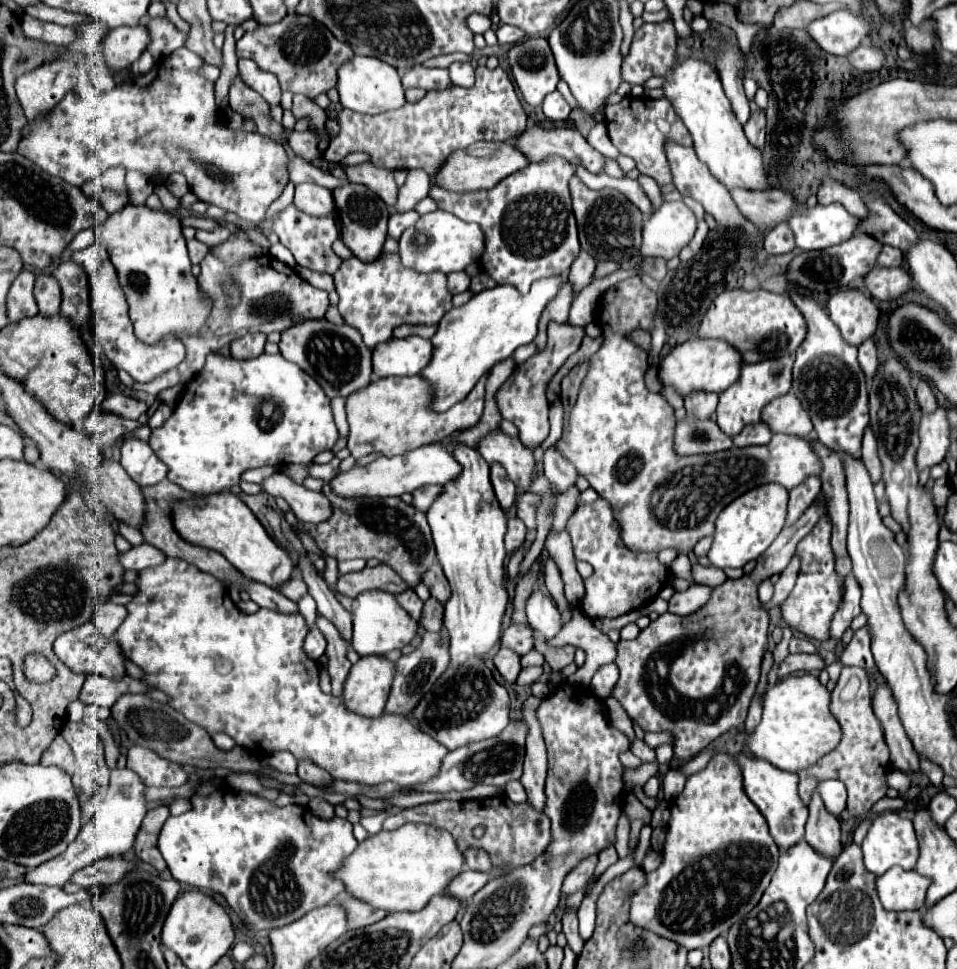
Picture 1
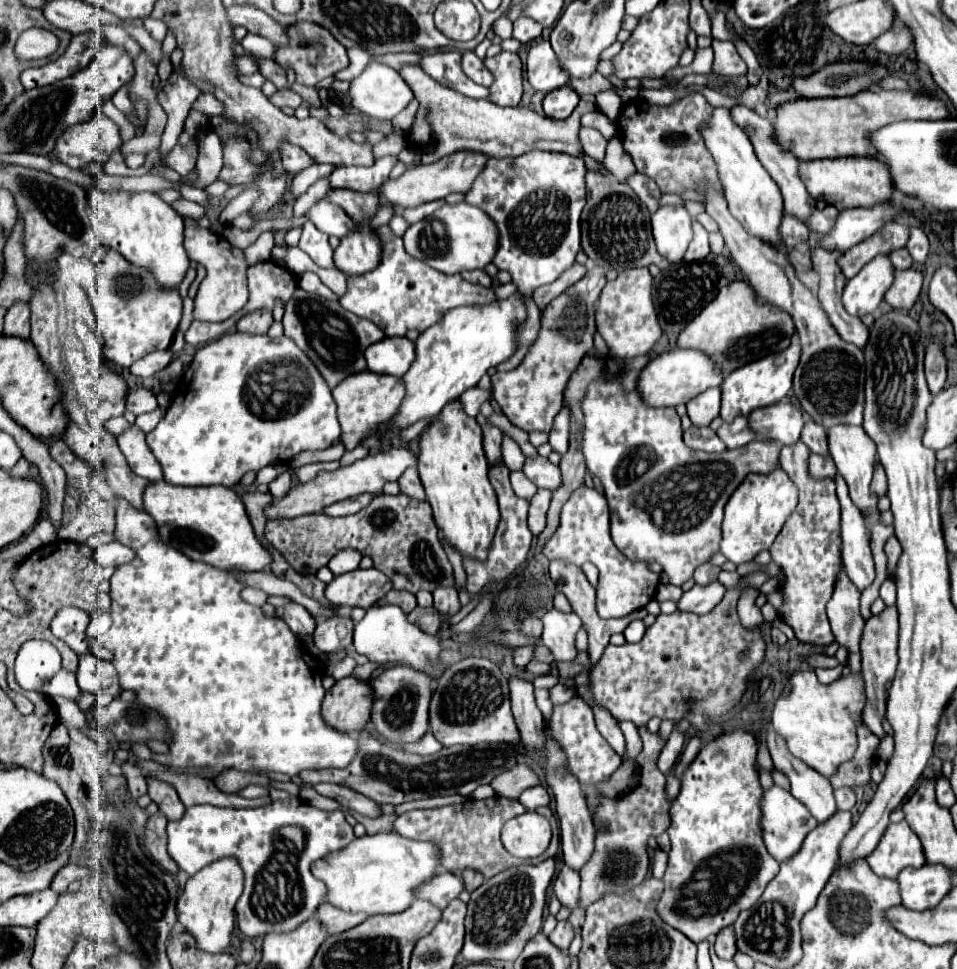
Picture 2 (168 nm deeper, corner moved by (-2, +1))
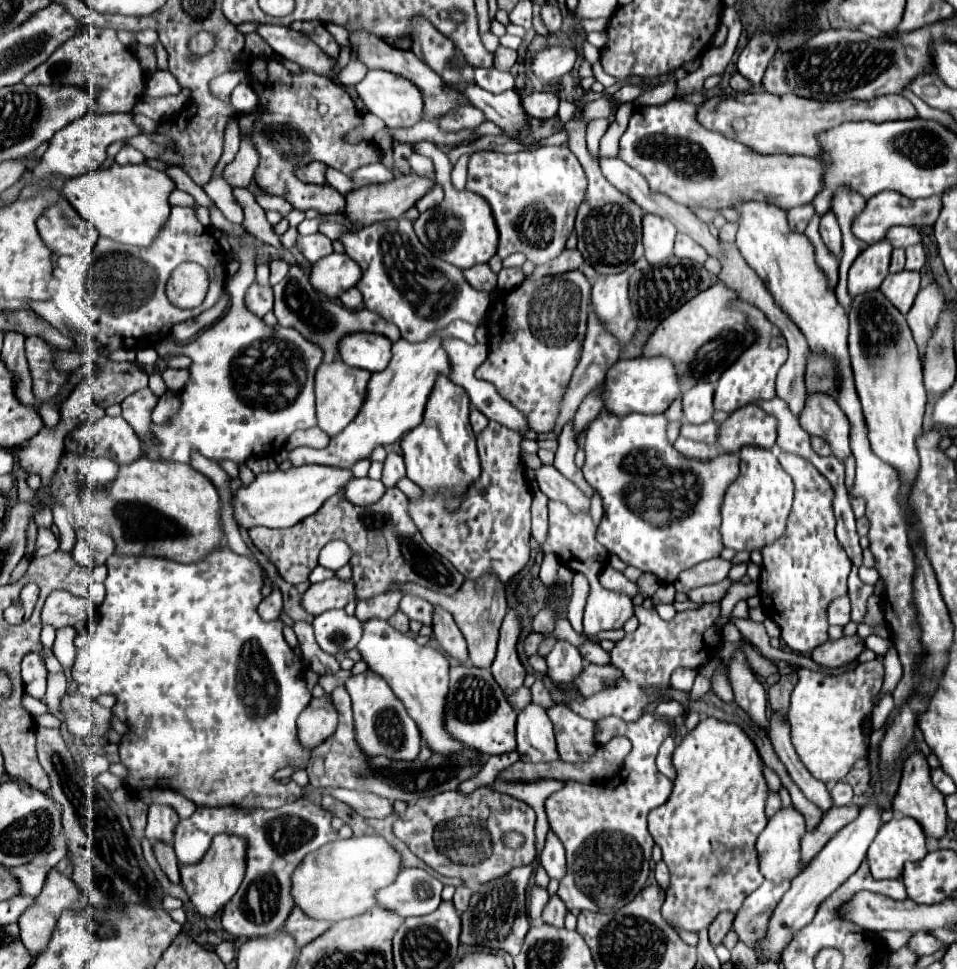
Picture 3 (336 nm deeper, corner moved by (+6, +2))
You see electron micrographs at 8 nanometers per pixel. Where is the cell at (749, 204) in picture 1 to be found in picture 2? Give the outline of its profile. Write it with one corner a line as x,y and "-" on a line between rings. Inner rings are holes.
825,206
823,210
815,210
815,212
811,214
811,218
809,218
807,224
809,224
813,230
817,230
817,232
827,234
827,232
833,230
837,216
839,216
839,210
837,210
835,206

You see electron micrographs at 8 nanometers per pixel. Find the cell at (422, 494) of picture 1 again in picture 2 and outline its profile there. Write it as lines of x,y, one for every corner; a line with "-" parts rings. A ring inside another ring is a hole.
407,468
407,470
401,474
401,478
399,478
399,488
401,488
401,494
407,494
407,496
417,498
417,500
425,500
425,490
423,490
423,486
421,486
417,468

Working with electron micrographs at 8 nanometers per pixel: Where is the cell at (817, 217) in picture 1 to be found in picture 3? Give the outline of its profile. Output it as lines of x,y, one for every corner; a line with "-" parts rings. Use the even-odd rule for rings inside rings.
883,191
883,193
877,193
875,197
867,199
863,211
853,219
853,225
851,225
851,231
857,239
865,241
865,243
875,243
875,241
881,241
887,233
889,227
895,227
895,225
913,225
913,227
925,227
925,225
933,225
935,219
939,217
939,211
941,211
941,197
927,197
927,199
907,199
905,195
901,193
895,193
895,191

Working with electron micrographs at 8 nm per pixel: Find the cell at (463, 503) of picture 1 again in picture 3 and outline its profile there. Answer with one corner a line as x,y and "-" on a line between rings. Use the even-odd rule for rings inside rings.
439,377
429,395
423,421
401,441
407,477
417,483
425,495
443,497
447,511
457,511
461,507
461,499
481,475
475,435
469,425
469,411
471,403
463,387
451,383
447,377

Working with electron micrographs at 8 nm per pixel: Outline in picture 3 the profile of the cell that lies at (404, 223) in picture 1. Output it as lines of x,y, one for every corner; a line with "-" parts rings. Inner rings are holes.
435,185
423,199
417,201
415,207
423,213
423,211
427,211
427,209
431,209
431,207
437,207
441,201
443,201
443,189
441,189
441,185

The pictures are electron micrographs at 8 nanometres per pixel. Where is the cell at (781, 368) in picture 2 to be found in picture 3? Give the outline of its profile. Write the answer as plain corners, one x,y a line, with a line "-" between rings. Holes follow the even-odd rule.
739,299
733,303
733,307
739,307
743,313
747,313
749,325
757,329
757,341
717,381
713,405
715,405
715,409
721,409
725,413
733,413
739,407
745,407
745,405
755,403
759,399
773,399
777,371
787,361
787,343
785,343
785,337
781,335
781,331
773,323
769,323
767,317
759,309
747,305

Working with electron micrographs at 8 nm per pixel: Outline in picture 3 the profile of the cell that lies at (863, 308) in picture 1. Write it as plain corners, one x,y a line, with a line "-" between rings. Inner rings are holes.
879,241
869,245
851,265
847,289
851,297
863,295
867,291
877,289
883,279
889,275
889,255
891,245
887,241

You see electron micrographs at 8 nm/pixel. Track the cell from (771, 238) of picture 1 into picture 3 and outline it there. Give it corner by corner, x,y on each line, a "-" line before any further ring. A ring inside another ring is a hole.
803,205
803,207
789,209
789,211
787,211
787,221
789,221
791,231
795,231
795,233
803,233
813,213
815,213
815,211
813,211
813,205

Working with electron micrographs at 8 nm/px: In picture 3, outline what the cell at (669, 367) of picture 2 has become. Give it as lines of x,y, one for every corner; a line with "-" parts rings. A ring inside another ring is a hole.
637,357
617,361
605,377
603,399
605,409
627,415
627,413
665,413
667,407
681,395
679,387
679,371
675,371
675,363
667,357

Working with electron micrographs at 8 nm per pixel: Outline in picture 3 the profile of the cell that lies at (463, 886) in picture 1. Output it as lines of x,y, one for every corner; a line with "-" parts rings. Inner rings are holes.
403,869
399,877
377,893
381,907
403,917
429,915
441,903
443,883
423,869

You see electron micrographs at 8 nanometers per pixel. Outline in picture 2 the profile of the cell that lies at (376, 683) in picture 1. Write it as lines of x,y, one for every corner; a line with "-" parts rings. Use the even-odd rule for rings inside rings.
347,676
327,690
323,700
323,720
339,732
359,732
369,722
371,686
369,680

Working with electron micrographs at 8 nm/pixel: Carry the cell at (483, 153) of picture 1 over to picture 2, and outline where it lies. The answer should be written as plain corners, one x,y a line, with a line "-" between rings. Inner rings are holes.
455,152
451,156
445,156
433,164
419,164
415,168
405,170
405,174
397,180
387,180
377,188
377,196
385,198
391,206
395,206
399,212
407,208
415,208
419,204
441,200
451,192
467,192
475,180
475,176
483,170
483,164
487,162
487,156
481,152

